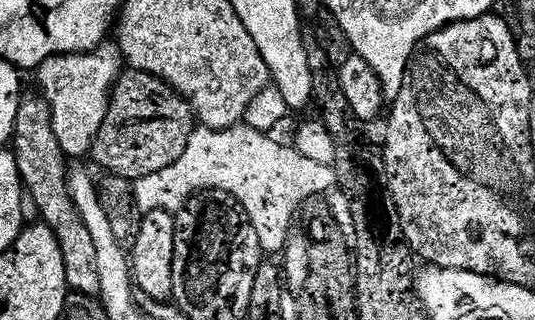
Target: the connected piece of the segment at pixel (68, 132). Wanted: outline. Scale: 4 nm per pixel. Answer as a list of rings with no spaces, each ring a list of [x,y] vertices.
[[[110,41],[84,55],[58,55],[55,59],[44,61],[38,68],[36,78],[50,108],[56,141],[71,160],[78,161],[82,159],[81,155],[91,154],[94,139],[100,133],[100,125],[110,108],[110,93],[123,70],[122,53]]]

